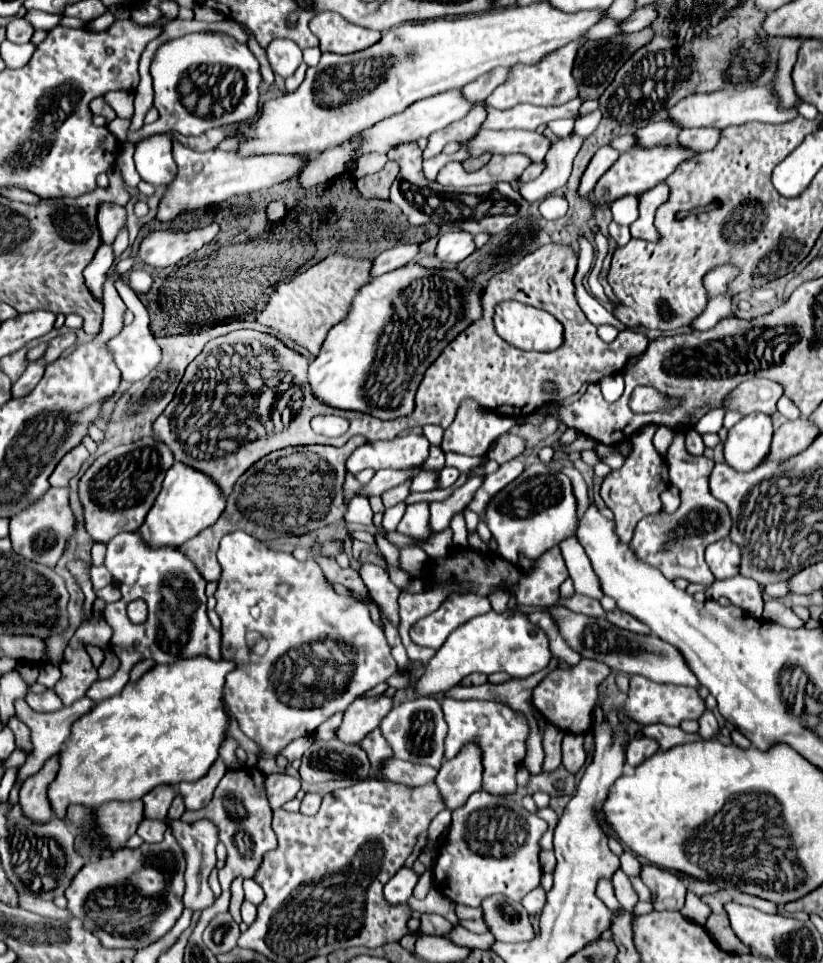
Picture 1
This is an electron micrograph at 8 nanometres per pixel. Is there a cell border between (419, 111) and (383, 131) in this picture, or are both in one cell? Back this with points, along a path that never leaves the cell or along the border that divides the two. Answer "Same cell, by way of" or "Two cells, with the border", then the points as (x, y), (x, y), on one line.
Same cell, by way of (406, 132)

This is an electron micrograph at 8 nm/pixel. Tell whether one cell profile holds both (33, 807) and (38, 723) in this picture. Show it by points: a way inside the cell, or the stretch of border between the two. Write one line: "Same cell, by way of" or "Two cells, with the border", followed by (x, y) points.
Two cells, with the border (21, 784), (28, 776), (39, 772), (48, 761), (48, 758), (60, 753)

